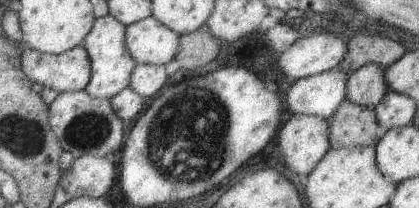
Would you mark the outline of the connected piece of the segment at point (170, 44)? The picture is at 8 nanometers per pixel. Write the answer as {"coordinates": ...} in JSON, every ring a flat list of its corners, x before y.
{"coordinates":[[147,17,125,26,125,47,135,64,164,65,179,51,180,35]]}

